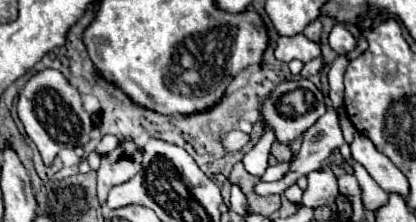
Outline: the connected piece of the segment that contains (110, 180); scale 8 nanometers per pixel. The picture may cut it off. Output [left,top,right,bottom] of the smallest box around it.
[98,141,142,203]

